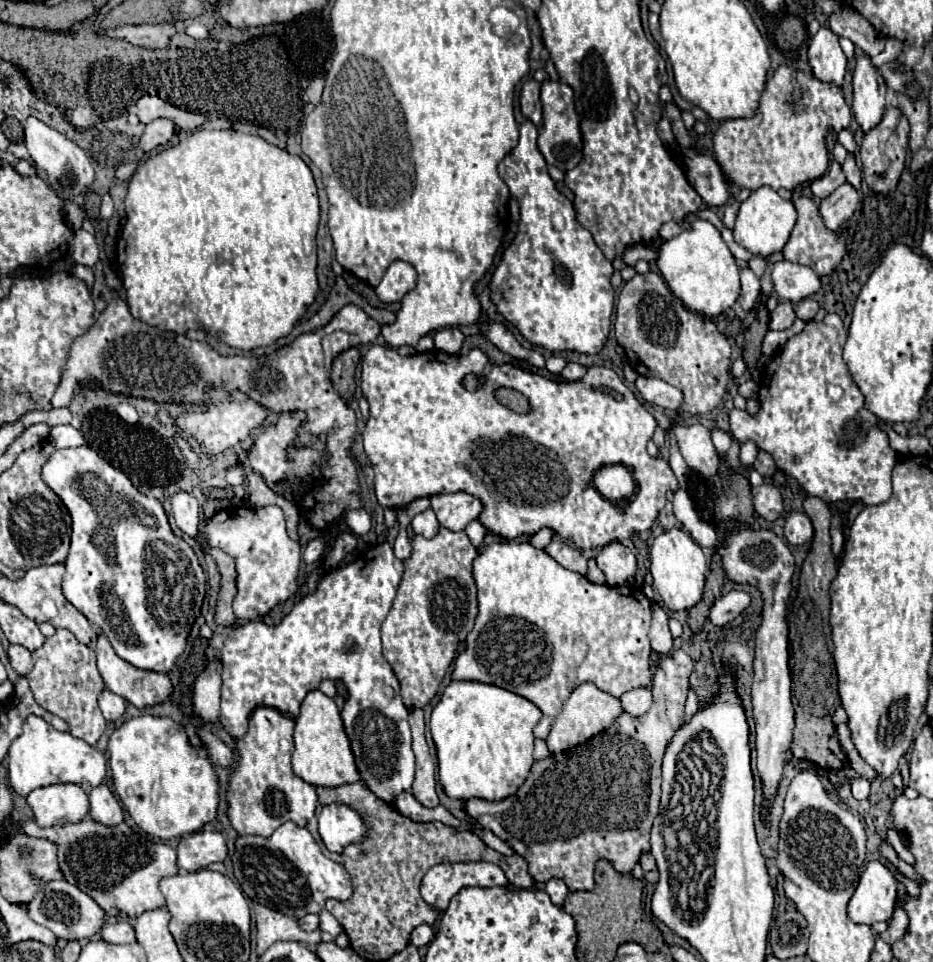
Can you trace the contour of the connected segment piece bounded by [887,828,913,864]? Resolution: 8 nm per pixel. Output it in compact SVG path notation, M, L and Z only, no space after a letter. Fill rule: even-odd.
M889 828L889 832L887 832L887 838L889 838L889 842L893 844L893 848L897 850L897 854L905 860L905 862L909 862L909 864L913 864L913 856L905 850L905 846L901 844L901 834L899 832L895 832L893 828Z

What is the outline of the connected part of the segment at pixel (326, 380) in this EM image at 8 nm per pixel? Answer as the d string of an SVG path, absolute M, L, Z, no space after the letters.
M115 298L111 304L107 304L105 312L99 316L99 320L91 326L91 330L77 338L71 348L69 364L65 370L65 376L57 388L57 392L51 398L53 408L63 408L69 406L73 398L73 390L77 384L81 386L101 386L111 392L119 394L131 394L131 396L141 396L141 398L151 398L157 402L191 402L191 404L201 404L203 388L209 384L225 384L229 392L243 390L253 396L259 404L265 404L271 412L289 412L289 410L303 410L307 418L303 426L309 434L325 434L327 436L327 452L325 452L325 464L321 468L323 484L319 488L309 490L299 506L307 504L309 500L315 500L321 504L321 520L307 520L307 524L315 530L327 530L333 524L339 522L339 518L349 512L349 510L359 510L363 508L363 498L361 498L361 488L359 488L359 478L357 478L357 466L353 460L353 442L355 442L355 412L345 400L333 390L331 386L331 362L337 354L347 350L349 346L361 346L361 344L373 344L375 338L379 336L381 326L367 316L359 306L353 304L343 307L323 328L306 334L301 334L295 338L289 346L283 346L281 350L261 356L261 358L245 358L245 356L221 356L217 354L209 344L189 340L181 334L175 332L163 332L157 330L149 324L139 322L137 318L131 316L127 304L121 298Z

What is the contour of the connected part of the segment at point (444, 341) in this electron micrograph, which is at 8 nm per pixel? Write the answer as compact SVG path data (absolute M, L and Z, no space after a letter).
M443 328L443 330L437 330L433 340L439 350L447 354L459 354L463 344L463 334L459 332L459 328Z

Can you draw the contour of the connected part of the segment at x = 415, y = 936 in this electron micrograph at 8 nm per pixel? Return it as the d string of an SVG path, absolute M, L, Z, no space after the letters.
M429 924L417 926L411 934L411 944L413 946L427 946L431 940L433 940L433 926L429 926Z

